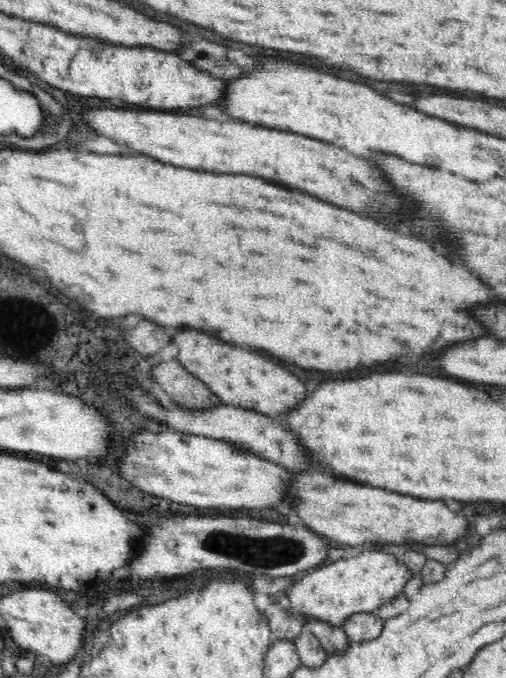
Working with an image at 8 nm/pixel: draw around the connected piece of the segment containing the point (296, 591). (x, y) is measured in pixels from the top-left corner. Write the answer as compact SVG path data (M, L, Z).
M364 550L354 556L346 554L336 562L324 564L319 568L311 570L299 582L296 582L293 589L288 593L291 605L286 610L294 617L306 622L308 619L318 619L332 626L342 627L344 621L354 613L374 613L383 604L397 598L406 586L406 582L412 578L412 572L398 560L398 557L391 553L378 550Z

